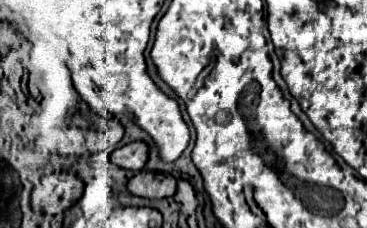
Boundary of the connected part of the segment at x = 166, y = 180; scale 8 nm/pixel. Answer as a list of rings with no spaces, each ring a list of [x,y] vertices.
[[[138,172],[128,182],[128,192],[140,198],[170,198],[176,192],[176,180],[172,176],[158,176],[152,172]]]

